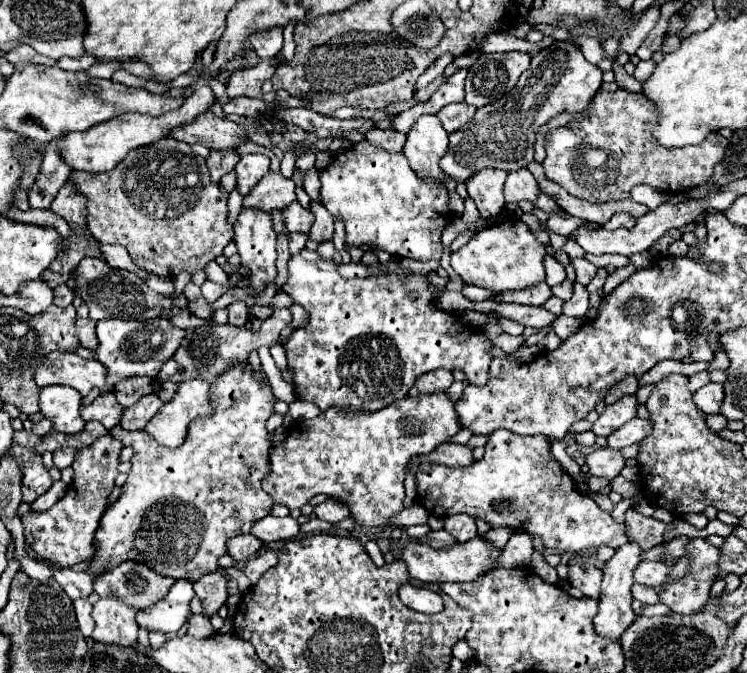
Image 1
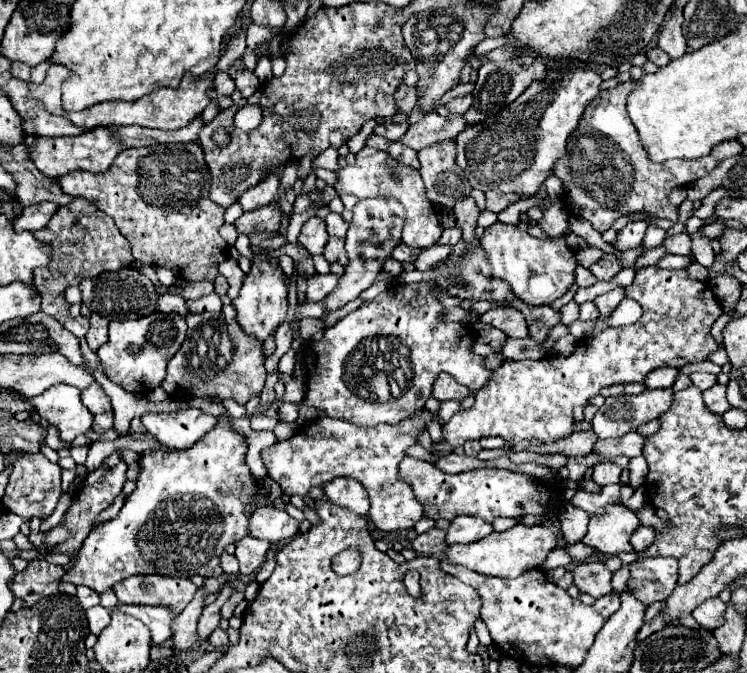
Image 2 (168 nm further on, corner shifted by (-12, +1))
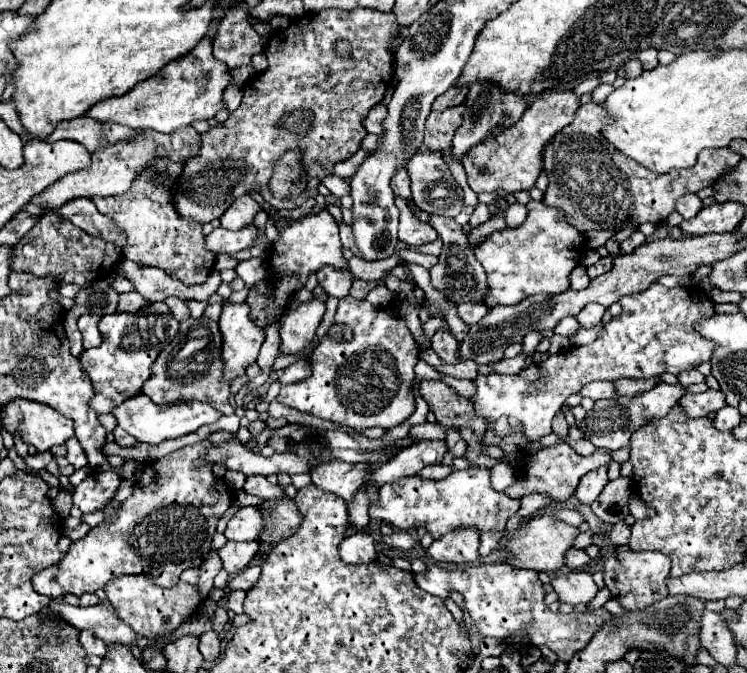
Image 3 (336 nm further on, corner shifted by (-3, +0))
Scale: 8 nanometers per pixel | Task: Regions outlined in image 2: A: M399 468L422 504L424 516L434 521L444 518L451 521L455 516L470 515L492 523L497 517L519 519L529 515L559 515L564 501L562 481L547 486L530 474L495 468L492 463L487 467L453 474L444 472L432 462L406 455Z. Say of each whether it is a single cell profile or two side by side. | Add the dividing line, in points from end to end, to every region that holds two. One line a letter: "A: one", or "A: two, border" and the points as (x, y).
A: one

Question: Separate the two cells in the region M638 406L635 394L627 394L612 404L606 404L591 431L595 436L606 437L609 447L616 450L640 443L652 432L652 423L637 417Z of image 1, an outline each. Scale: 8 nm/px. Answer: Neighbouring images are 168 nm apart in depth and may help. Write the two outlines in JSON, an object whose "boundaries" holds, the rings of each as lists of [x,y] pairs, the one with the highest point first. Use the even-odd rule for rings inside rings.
{"boundaries":[[[[627,394],[612,404],[606,404],[605,411],[593,423],[591,431],[595,436],[608,438],[611,433],[620,429],[626,422],[637,417],[638,406],[639,403],[635,394]]],[[[634,417],[631,421],[622,425],[620,429],[611,433],[607,443],[612,449],[620,450],[628,445],[634,445],[644,440],[652,432],[652,423],[647,419]]]]}

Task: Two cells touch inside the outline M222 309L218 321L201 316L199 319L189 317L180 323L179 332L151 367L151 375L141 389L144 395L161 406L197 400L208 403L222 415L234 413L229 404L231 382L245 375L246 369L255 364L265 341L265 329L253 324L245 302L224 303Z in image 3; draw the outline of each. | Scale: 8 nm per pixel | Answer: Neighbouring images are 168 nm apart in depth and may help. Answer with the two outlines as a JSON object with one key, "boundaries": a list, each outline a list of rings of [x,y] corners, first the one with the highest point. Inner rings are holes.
{"boundaries":[[[[245,302],[224,303],[222,309],[218,325],[222,337],[223,377],[232,382],[255,364],[265,341],[265,329],[253,324]]],[[[205,316],[199,319],[189,317],[187,321],[180,323],[179,332],[156,357],[151,367],[151,375],[145,381],[141,392],[157,405],[167,406],[197,400],[208,403],[222,415],[231,415],[234,413],[234,408],[229,404],[232,385],[223,377],[221,344],[218,321]]]]}

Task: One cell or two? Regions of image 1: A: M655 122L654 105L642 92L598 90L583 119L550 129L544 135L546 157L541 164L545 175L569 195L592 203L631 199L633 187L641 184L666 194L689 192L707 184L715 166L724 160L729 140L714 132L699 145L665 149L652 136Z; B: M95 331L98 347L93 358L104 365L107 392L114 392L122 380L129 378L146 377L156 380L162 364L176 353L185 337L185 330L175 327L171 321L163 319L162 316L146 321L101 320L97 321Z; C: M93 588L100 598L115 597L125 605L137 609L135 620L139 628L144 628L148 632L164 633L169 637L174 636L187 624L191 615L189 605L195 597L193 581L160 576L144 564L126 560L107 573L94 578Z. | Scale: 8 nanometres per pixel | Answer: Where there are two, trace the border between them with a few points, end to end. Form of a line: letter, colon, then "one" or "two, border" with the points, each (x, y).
A: one
B: one
C: two, border (175, 580), (162, 598), (145, 608), (137, 610)

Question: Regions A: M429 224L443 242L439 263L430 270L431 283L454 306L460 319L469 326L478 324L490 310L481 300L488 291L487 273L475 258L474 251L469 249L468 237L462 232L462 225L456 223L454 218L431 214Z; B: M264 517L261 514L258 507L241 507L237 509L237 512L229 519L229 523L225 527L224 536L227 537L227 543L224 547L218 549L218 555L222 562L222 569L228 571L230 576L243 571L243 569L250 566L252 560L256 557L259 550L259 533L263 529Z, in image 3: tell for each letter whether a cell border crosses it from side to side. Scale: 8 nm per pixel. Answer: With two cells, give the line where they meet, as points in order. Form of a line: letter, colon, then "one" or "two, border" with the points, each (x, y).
A: two, border (451, 303), (453, 301), (481, 303)
B: two, border (228, 540), (243, 541), (257, 541)

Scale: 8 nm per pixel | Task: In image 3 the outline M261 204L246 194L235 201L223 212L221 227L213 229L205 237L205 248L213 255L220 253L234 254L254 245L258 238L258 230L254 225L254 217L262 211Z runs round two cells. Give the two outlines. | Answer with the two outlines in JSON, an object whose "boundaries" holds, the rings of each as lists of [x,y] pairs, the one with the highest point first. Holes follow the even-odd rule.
{"boundaries":[[[[246,194],[235,201],[223,212],[221,227],[231,231],[239,231],[254,224],[254,217],[257,212],[262,211],[261,204],[257,203],[250,195]]],[[[254,224],[239,231],[218,227],[205,237],[205,248],[215,256],[220,253],[234,254],[254,245],[256,238],[258,238],[258,230]]]]}

